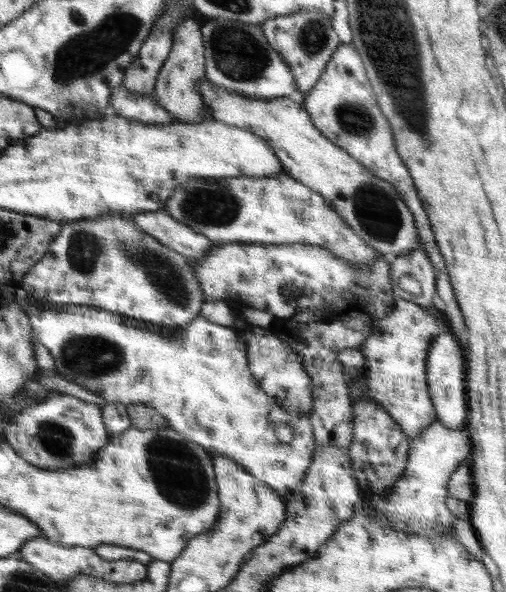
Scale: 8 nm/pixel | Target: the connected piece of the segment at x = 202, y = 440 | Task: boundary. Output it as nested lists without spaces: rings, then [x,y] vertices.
[[[16,285],[16,302],[24,304],[24,312],[28,312],[28,316],[32,316],[32,328],[36,328],[36,340],[48,348],[48,352],[53,355],[55,362],[55,372],[69,380],[92,391],[96,395],[102,396],[107,402],[116,402],[124,405],[145,405],[156,409],[169,422],[172,430],[179,432],[182,436],[189,438],[193,443],[204,448],[208,452],[210,458],[220,454],[235,460],[240,466],[243,466],[252,476],[256,477],[260,482],[267,484],[273,488],[276,494],[287,504],[290,496],[294,494],[297,488],[300,488],[305,477],[305,472],[311,463],[311,457],[315,451],[315,440],[313,426],[311,425],[310,413],[302,414],[290,409],[287,405],[278,404],[276,399],[268,396],[262,391],[256,379],[252,376],[248,366],[247,354],[245,351],[245,336],[236,328],[228,328],[218,325],[200,316],[192,321],[186,328],[180,328],[176,339],[166,339],[162,337],[160,332],[156,332],[154,328],[143,328],[135,325],[128,318],[115,312],[105,311],[98,307],[89,307],[86,305],[56,305],[45,303],[33,295],[26,293],[19,285]]]

